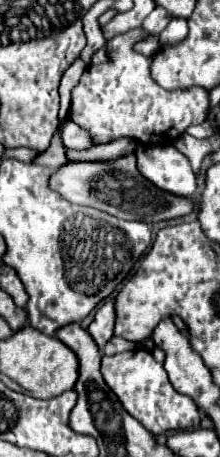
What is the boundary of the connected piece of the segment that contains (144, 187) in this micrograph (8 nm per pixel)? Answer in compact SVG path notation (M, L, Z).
M133 153L119 157L115 161L105 161L105 163L69 163L51 177L51 189L61 193L61 197L67 199L69 203L89 205L109 215L115 215L119 219L143 221L149 225L157 221L183 217L193 211L191 197L179 197L179 195L167 193L163 189L157 189L151 181L147 181L137 171Z

